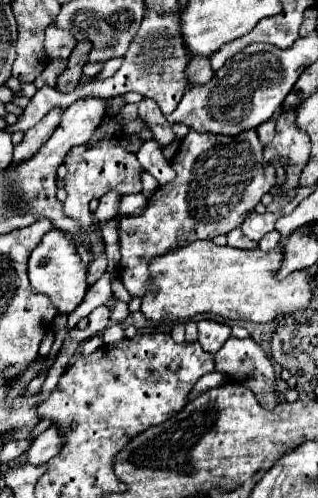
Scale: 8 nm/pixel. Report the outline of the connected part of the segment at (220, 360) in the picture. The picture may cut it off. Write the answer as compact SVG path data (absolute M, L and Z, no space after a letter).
M230 337L226 341L226 345L216 353L216 371L220 371L226 377L232 377L234 381L244 383L258 397L260 405L266 407L266 409L274 409L280 401L286 399L282 393L276 391L276 373L274 373L274 367L270 363L270 359L260 349L260 345L250 337L248 339Z

